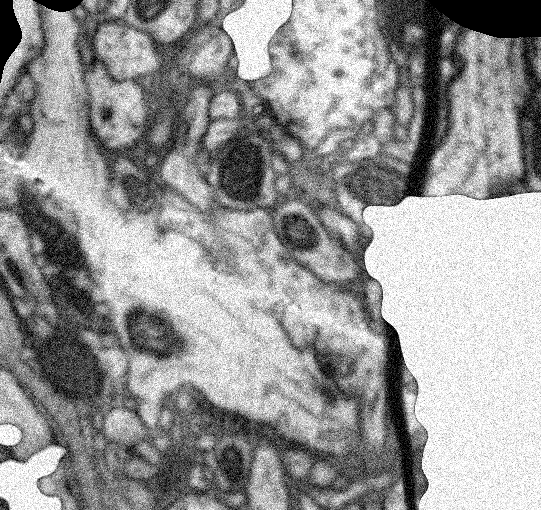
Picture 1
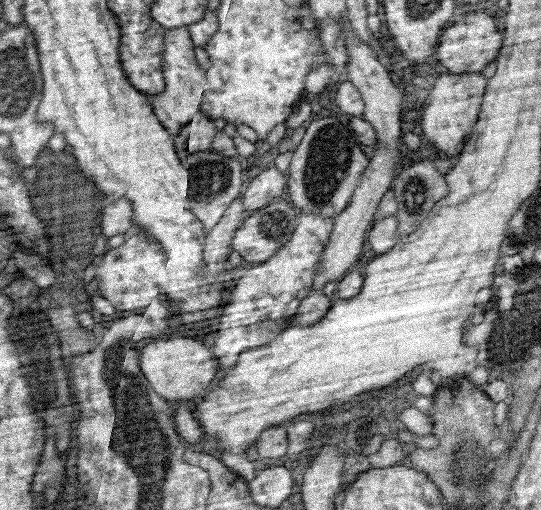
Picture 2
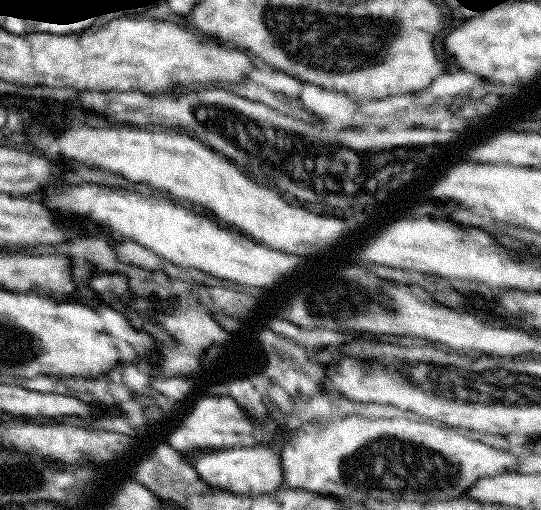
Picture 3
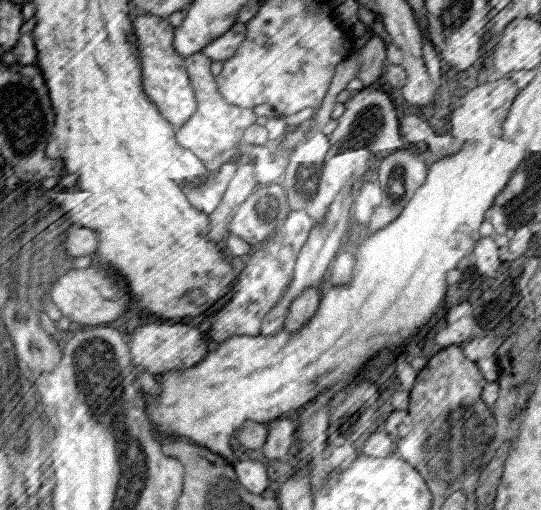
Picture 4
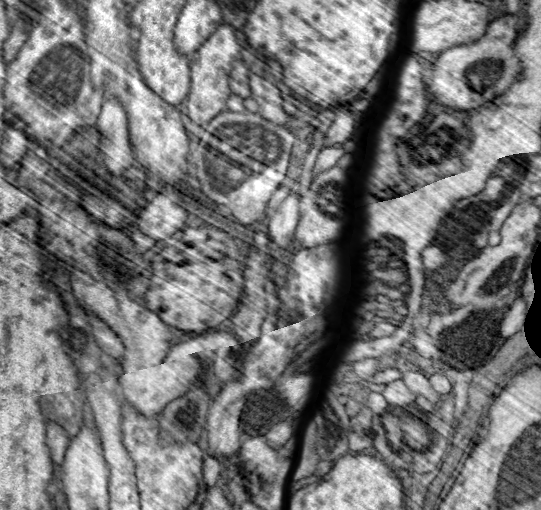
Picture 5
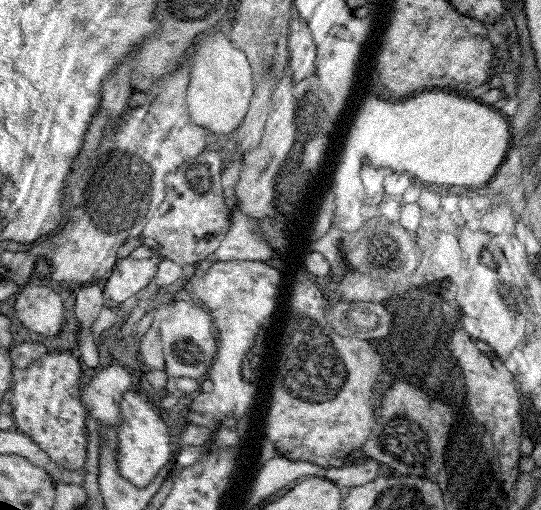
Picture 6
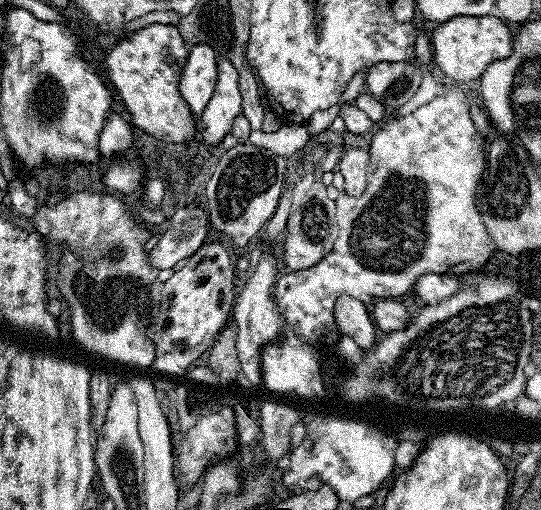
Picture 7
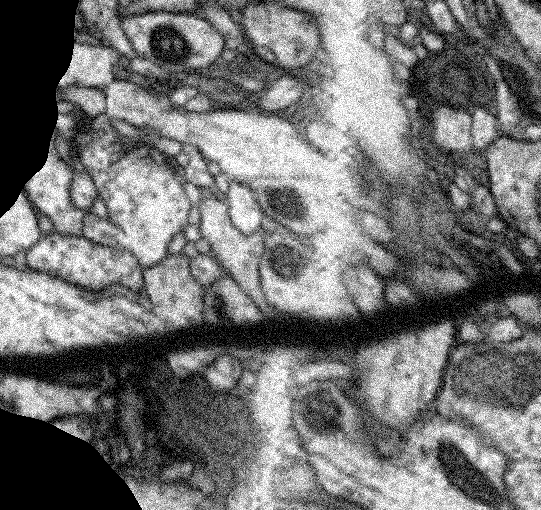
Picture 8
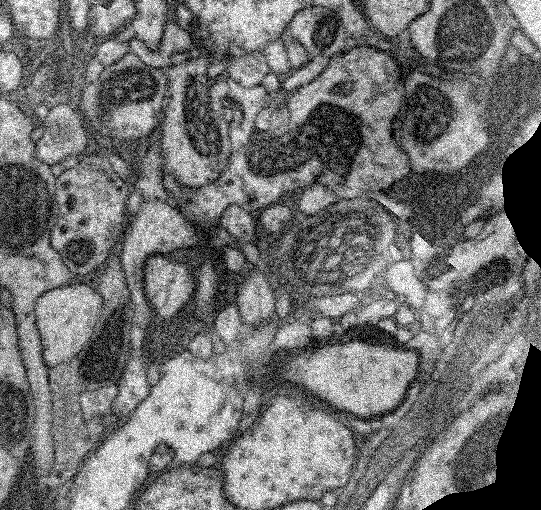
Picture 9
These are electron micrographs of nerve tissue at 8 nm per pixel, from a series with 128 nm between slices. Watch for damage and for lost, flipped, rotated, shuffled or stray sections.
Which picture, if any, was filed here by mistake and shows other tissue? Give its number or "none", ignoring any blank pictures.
3

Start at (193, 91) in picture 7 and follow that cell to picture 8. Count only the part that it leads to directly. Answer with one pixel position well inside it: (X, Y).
(46, 179)

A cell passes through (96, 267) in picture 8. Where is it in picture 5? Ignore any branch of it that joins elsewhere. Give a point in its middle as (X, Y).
(155, 14)

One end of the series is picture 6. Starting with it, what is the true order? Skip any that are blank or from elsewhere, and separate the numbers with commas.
6, 9, 7, 5, 1, 2, 4, 8

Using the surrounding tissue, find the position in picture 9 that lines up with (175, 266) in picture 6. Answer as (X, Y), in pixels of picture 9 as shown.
(102, 156)

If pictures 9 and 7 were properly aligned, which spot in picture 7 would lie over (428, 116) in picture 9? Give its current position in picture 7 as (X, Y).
(515, 186)

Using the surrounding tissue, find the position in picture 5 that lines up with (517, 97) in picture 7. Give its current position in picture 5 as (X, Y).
(477, 73)

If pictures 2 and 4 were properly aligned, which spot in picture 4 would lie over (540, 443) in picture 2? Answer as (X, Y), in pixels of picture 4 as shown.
(528, 426)

